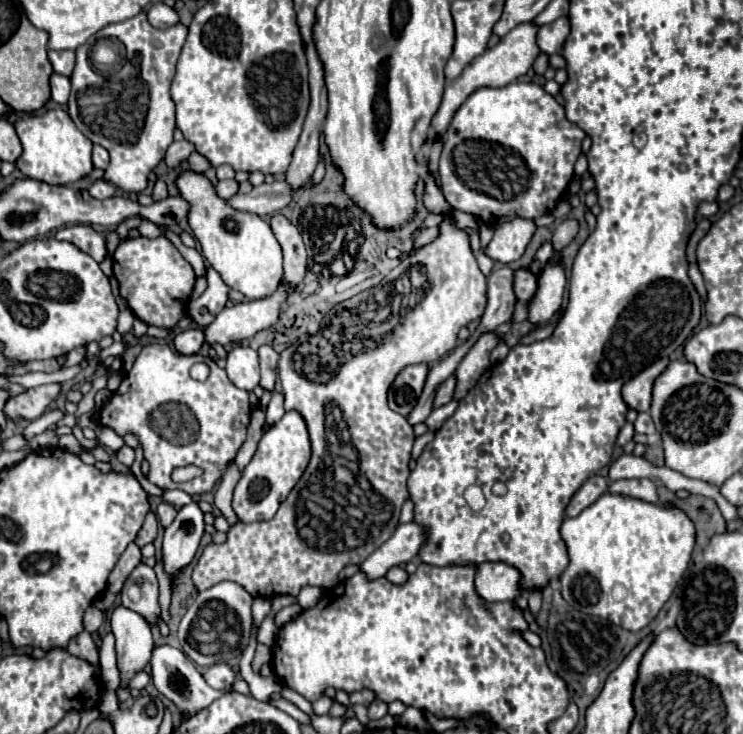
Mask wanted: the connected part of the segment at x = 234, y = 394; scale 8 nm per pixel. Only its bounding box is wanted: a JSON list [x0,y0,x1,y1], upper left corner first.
[97,343,251,495]

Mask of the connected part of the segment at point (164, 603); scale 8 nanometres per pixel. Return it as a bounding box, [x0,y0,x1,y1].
[155,555,171,621]

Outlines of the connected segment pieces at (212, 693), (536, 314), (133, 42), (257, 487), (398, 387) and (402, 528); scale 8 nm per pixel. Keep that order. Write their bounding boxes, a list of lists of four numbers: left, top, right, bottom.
[[151,645,223,717],[529,261,565,325],[67,13,187,193],[233,411,311,523],[389,363,429,415],[361,521,427,579]]

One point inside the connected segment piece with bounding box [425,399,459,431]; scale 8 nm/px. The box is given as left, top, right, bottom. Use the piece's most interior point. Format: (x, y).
(435, 420)

